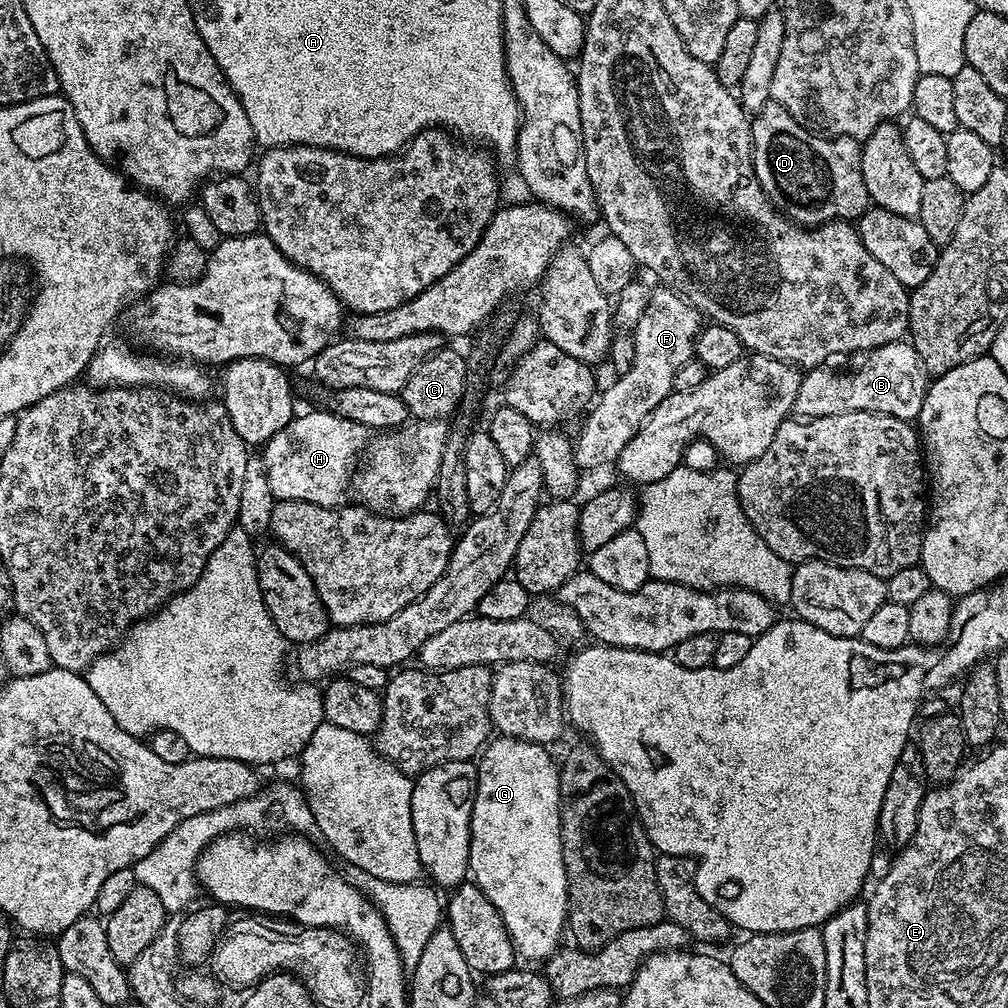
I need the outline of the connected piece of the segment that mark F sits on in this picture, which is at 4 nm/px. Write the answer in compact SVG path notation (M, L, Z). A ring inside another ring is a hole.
M656 286L651 289L648 297L646 310L642 310L642 318L638 318L636 327L631 333L634 344L634 362L626 374L616 376L613 384L599 393L598 399L591 405L592 413L584 420L584 425L580 428L580 433L574 436L574 453L576 456L576 466L581 470L587 468L600 468L603 464L619 461L620 452L630 442L630 438L644 425L644 419L672 393L675 386L675 375L680 368L693 359L696 351L696 336L702 327L702 317L694 305L688 303L678 292L673 292L671 288Z

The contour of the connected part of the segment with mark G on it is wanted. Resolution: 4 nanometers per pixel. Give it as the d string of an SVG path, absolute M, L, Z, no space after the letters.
M500 736L479 753L476 764L468 871L482 894L498 910L521 961L547 961L561 947L560 935L565 935L568 923L568 879L560 841L560 770L548 752L551 751L543 744Z

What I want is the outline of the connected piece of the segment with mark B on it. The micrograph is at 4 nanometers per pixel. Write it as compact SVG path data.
M895 340L864 352L862 359L864 361L849 372L831 372L828 366L807 369L800 378L795 415L811 418L843 412L881 412L899 420L915 421L928 393L930 377L914 346Z

